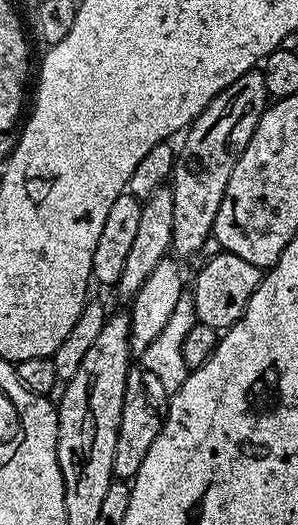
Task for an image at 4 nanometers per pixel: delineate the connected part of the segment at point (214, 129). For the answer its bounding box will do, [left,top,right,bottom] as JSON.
[170,69,270,260]

